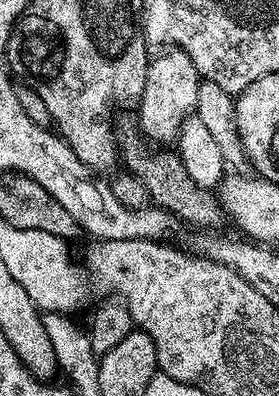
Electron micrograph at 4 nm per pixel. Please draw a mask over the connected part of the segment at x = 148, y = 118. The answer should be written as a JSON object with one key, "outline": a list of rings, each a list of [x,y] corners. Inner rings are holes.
{"outline":[[[171,50],[168,56],[159,56],[150,61],[145,74],[145,90],[139,95],[137,128],[152,145],[171,146],[178,141],[179,127],[186,116],[192,115],[197,102],[197,90],[201,77],[197,66],[182,50]]]}

